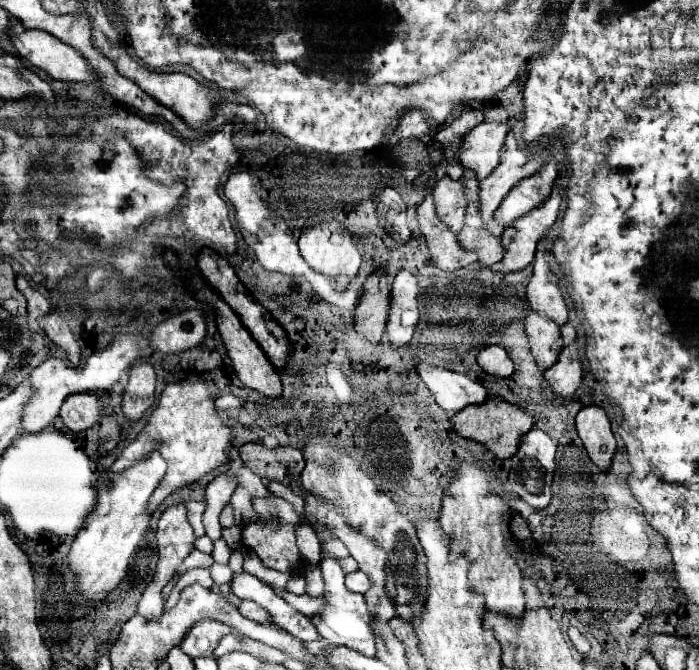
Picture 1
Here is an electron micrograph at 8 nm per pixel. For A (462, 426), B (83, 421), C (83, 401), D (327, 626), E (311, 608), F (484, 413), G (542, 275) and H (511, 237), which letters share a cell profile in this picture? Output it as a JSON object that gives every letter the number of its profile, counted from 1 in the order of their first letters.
{"A":1,"B":2,"C":2,"D":3,"E":4,"F":1,"G":5,"H":6}

